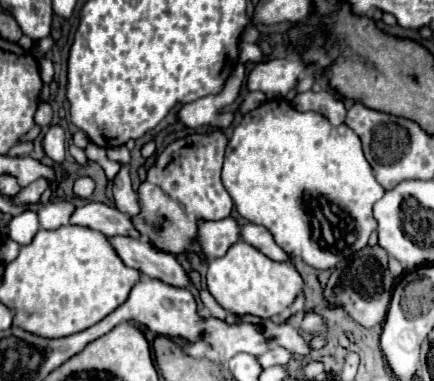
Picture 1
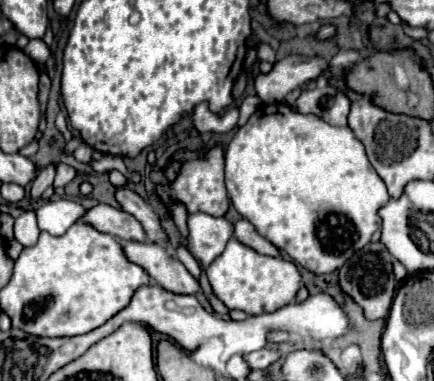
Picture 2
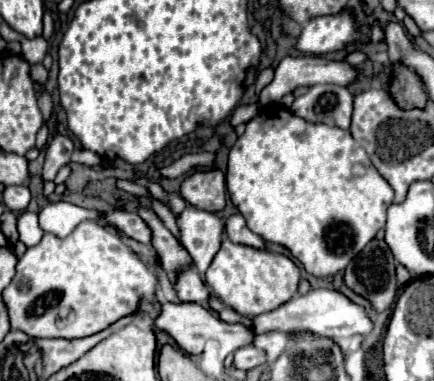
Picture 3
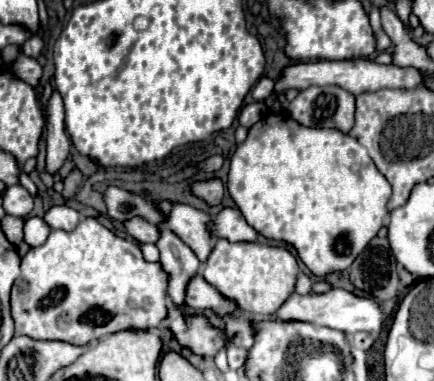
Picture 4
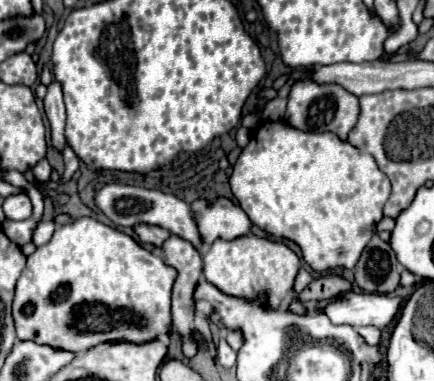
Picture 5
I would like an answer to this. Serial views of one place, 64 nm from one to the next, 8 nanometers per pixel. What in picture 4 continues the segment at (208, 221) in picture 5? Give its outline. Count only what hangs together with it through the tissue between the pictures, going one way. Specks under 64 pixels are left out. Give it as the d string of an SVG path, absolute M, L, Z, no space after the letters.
M222 208L210 218L208 228L212 238L226 238L230 242L254 242L258 236L238 208Z

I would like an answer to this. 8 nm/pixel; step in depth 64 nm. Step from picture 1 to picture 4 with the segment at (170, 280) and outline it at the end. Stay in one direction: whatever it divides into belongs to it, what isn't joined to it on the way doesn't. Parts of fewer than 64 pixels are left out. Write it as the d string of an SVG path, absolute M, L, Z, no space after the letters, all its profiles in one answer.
M196 274L190 280L188 292L186 292L186 304L192 310L214 310L220 318L226 318L226 316L238 312L238 304L224 298L214 286L210 286L202 278L202 274Z

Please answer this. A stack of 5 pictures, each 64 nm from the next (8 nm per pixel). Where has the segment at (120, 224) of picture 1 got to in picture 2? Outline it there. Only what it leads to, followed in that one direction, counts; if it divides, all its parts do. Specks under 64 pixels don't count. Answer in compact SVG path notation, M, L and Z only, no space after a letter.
M98 204L90 208L82 220L98 228L100 232L108 232L116 236L118 240L136 240L136 242L146 240L146 232L142 224L132 214L112 208L108 204Z

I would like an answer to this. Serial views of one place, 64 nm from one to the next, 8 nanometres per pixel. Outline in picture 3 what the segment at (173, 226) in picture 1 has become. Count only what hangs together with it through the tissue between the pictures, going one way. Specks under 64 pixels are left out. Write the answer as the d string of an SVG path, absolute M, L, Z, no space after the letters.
M218 168L194 172L182 182L182 198L200 210L222 210L226 204L224 174Z

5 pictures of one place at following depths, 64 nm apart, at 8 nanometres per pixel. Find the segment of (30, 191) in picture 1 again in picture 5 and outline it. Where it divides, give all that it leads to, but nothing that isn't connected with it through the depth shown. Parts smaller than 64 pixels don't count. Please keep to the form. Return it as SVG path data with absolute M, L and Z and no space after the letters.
M52 80L48 84L48 92L44 98L44 108L46 108L46 116L50 120L52 126L52 144L58 152L62 152L66 138L64 138L64 120L66 120L66 112L64 112L64 100L62 100L62 88L56 80Z

